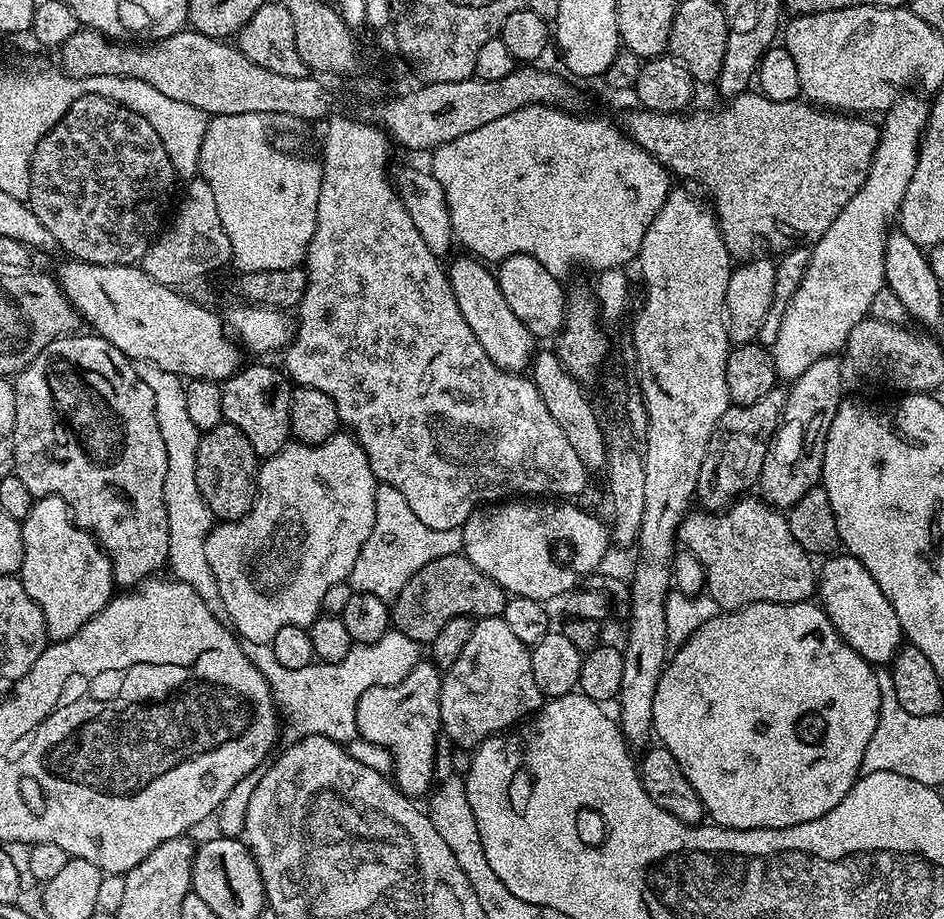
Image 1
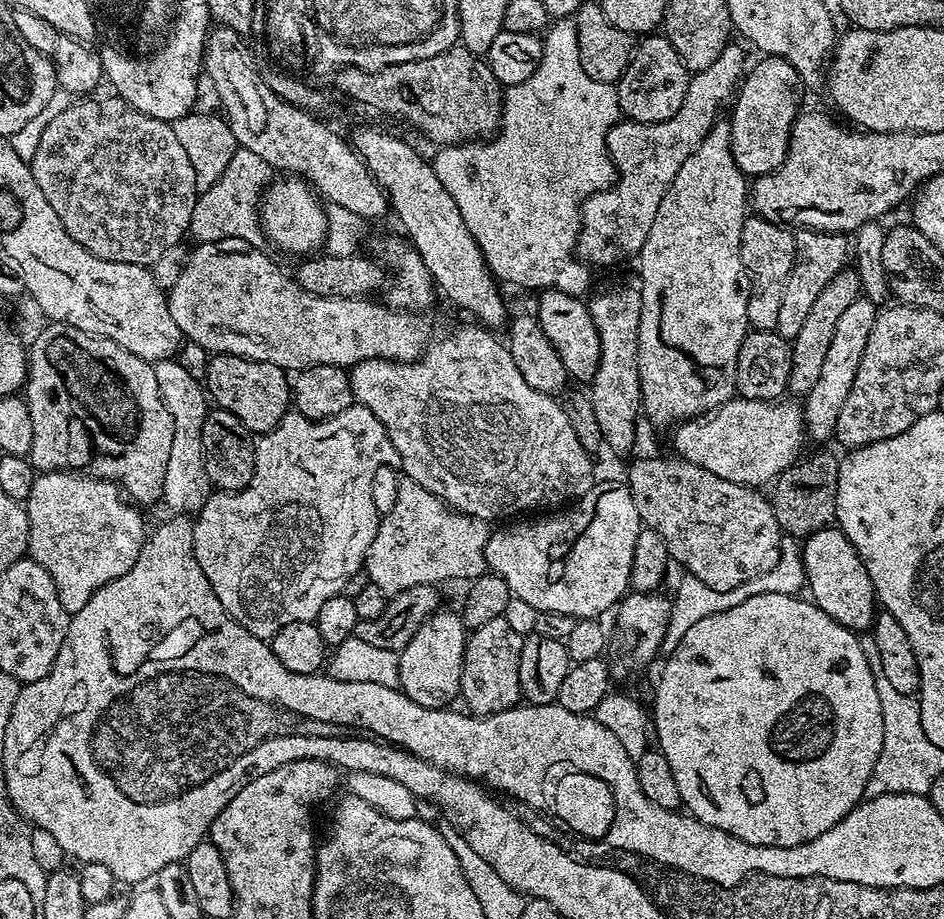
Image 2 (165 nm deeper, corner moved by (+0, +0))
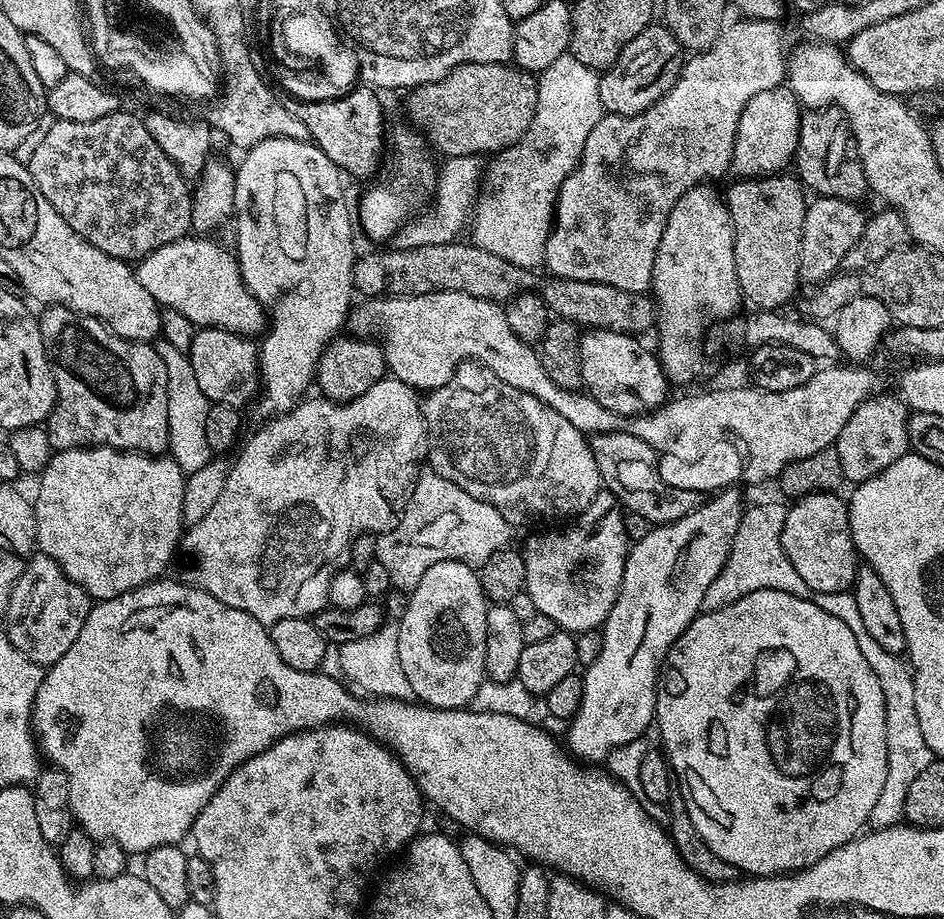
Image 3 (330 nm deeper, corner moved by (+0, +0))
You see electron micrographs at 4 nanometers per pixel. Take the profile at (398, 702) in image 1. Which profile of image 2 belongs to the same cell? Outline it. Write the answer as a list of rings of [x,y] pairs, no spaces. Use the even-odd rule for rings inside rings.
[[[437,610],[435,614],[428,620],[418,631],[414,634],[414,638],[410,638],[408,645],[398,653],[400,658],[400,683],[401,685],[408,686],[407,684],[416,684],[416,692],[414,691],[414,698],[418,702],[418,706],[426,706],[427,708],[447,708],[453,702],[452,699],[457,699],[460,696],[460,683],[462,682],[462,666],[464,665],[464,651],[468,645],[468,638],[470,635],[469,629],[465,628],[464,622],[459,611],[444,612],[445,610]]]

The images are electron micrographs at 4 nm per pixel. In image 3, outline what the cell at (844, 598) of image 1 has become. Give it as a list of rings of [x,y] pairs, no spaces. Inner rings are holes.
[[[815,492],[809,496],[799,497],[793,508],[789,507],[784,513],[784,526],[782,528],[782,546],[786,558],[790,558],[790,566],[798,570],[802,582],[810,586],[810,590],[822,594],[847,592],[856,583],[858,571],[858,553],[852,541],[852,531],[848,525],[848,505],[839,500],[836,492]]]

